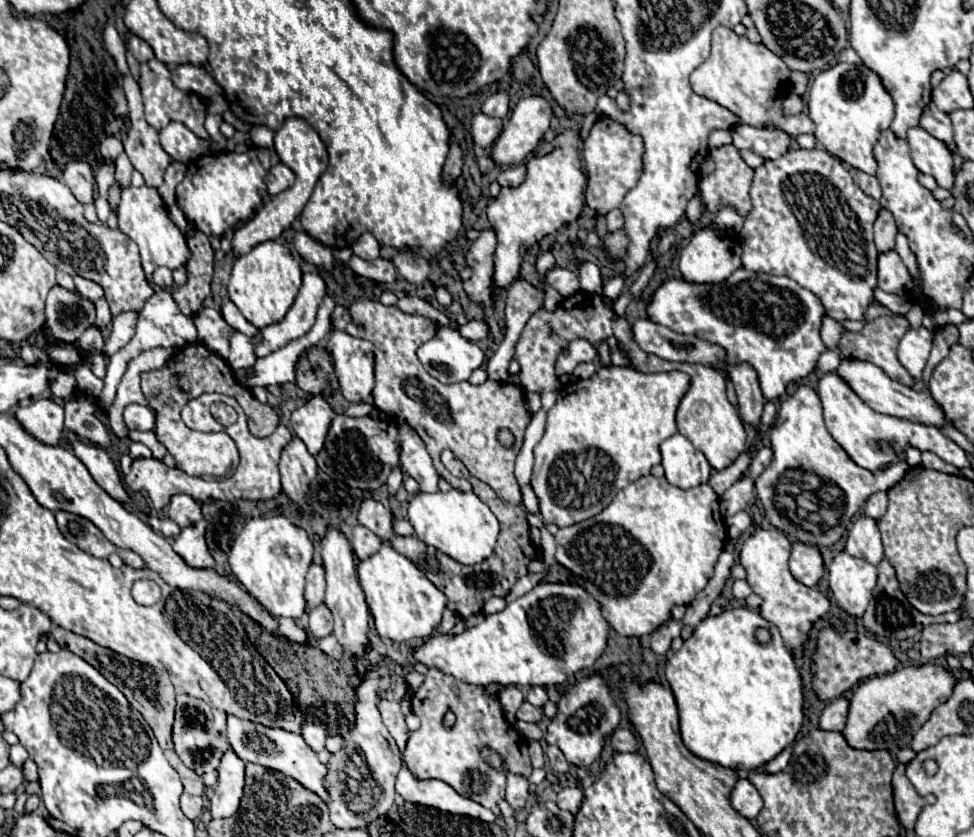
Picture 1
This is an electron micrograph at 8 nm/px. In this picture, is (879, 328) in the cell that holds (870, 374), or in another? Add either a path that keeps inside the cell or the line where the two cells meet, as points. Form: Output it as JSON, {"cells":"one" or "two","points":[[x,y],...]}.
{"cells":"two","points":[[842,359],[872,362],[883,370],[889,378],[895,379],[905,386],[911,386]]}

